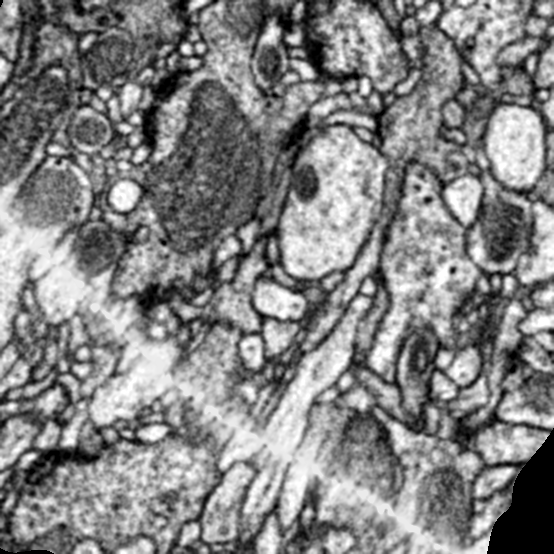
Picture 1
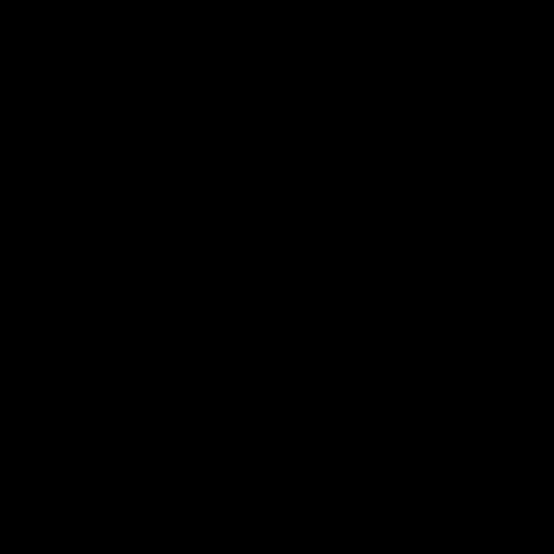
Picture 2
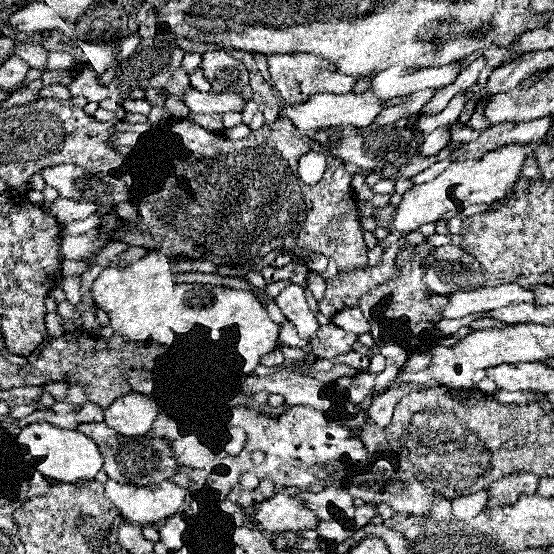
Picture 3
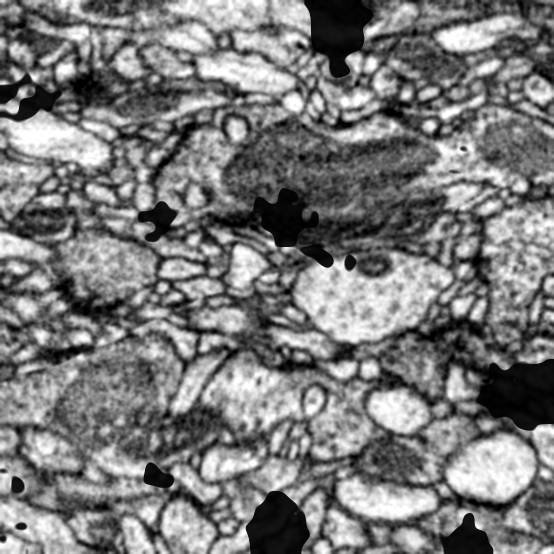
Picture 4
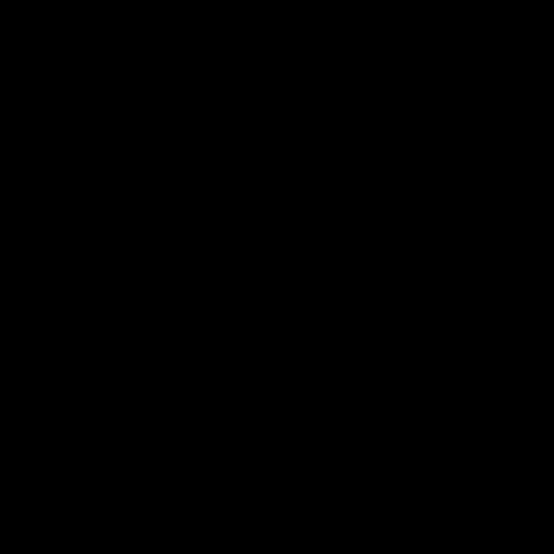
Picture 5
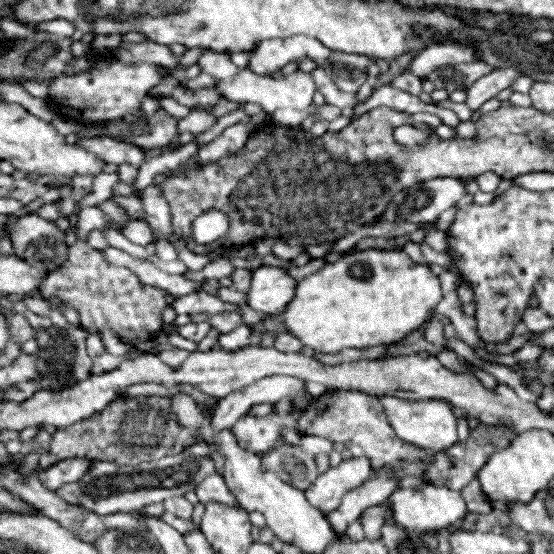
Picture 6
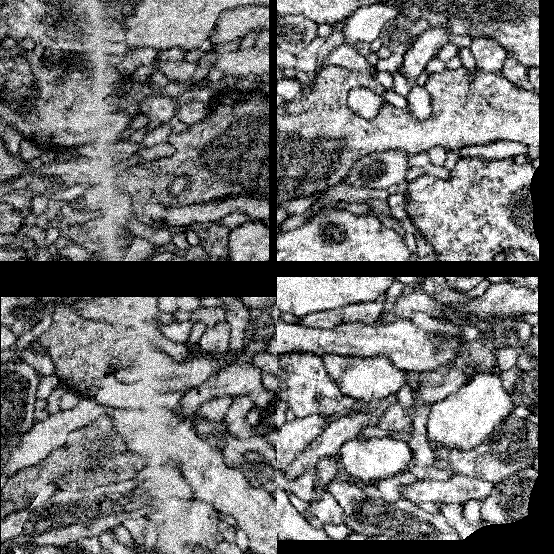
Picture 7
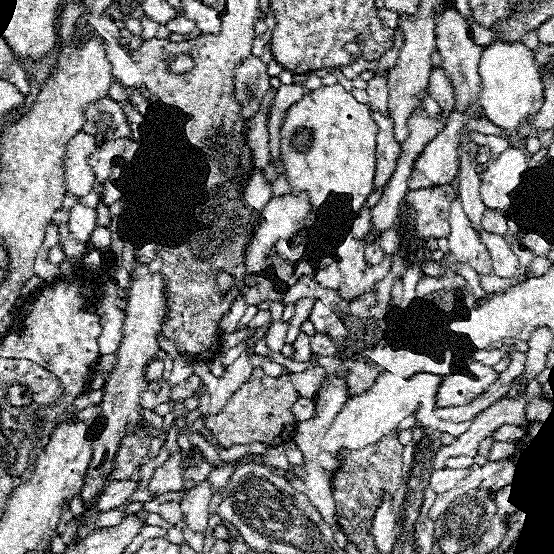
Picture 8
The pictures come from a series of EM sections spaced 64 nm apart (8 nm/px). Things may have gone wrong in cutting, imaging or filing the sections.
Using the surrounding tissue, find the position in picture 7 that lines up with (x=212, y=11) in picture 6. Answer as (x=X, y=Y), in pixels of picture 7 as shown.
(x=152, y=12)

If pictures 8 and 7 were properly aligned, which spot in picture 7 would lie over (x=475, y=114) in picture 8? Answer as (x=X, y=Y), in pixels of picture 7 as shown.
(x=431, y=394)

